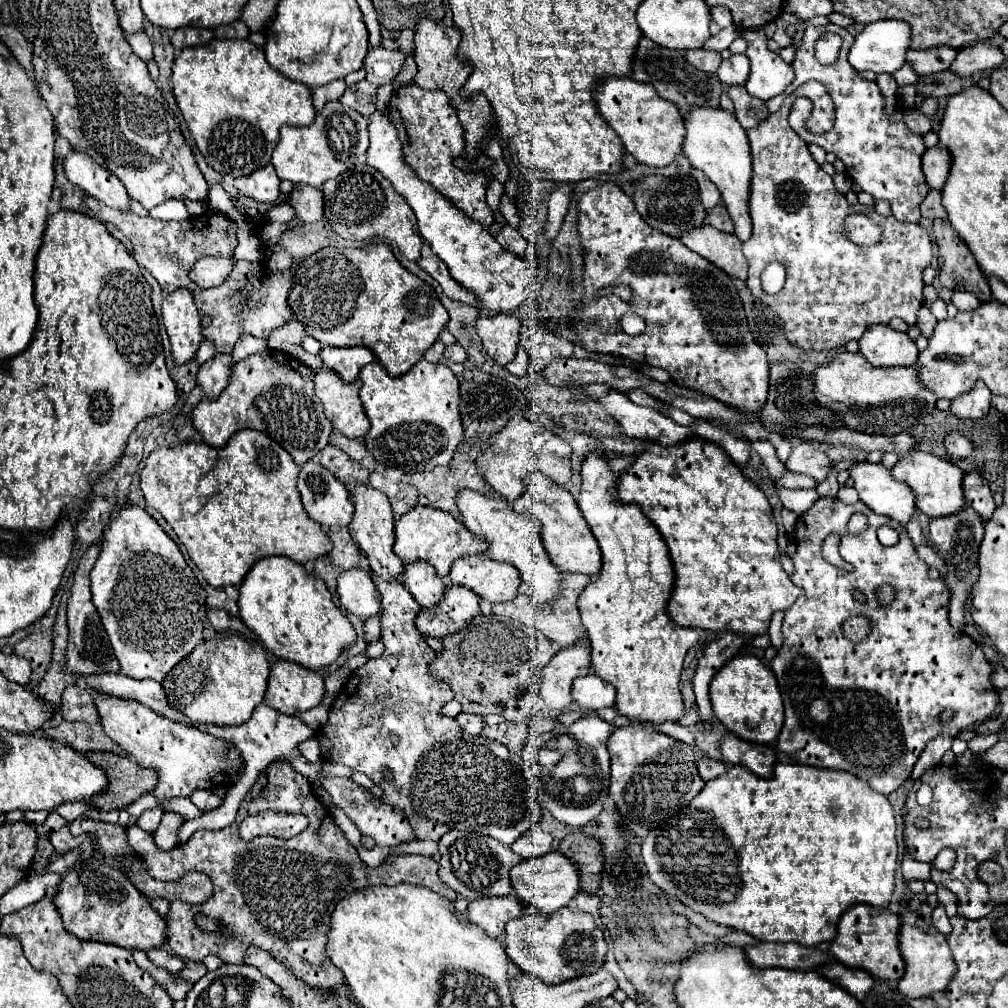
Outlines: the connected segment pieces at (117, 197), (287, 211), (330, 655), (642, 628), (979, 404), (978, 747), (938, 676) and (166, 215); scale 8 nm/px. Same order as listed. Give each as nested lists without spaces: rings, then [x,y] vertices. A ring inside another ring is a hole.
[[[70,151],[64,159],[64,171],[68,181],[86,191],[86,195],[106,203],[118,211],[130,211],[130,195],[108,169],[100,167],[90,155],[80,151]]]
[[[274,205],[268,209],[268,219],[270,221],[278,221],[278,223],[288,223],[294,217],[294,209],[290,209],[290,205]]]
[[[272,555],[256,561],[240,585],[238,607],[240,619],[264,641],[268,651],[306,669],[328,667],[356,641],[356,631],[334,605],[326,583],[288,557]]]
[[[592,449],[582,465],[582,491],[580,491],[580,511],[588,521],[594,537],[602,549],[602,571],[582,593],[580,593],[580,615],[586,627],[590,647],[592,647],[592,667],[594,673],[616,687],[616,711],[628,719],[642,723],[666,723],[684,717],[684,701],[680,693],[680,673],[686,651],[698,641],[698,633],[692,629],[676,625],[668,613],[666,603],[672,591],[674,571],[666,549],[666,543],[652,521],[640,511],[638,505],[624,505],[614,499],[608,489],[616,483],[606,459],[598,449]]]
[[[978,381],[972,391],[952,401],[952,413],[958,419],[982,419],[990,411],[990,397],[992,397],[990,389],[982,381]]]
[[[994,733],[994,735],[974,735],[970,741],[968,741],[968,749],[974,753],[974,755],[984,755],[990,747],[996,745],[1000,737]]]
[[[820,497],[798,521],[796,521],[796,529],[794,529],[794,539],[796,539],[796,555],[792,557],[794,561],[794,573],[792,573],[792,581],[804,589],[804,599],[798,599],[784,615],[784,623],[782,623],[782,635],[784,635],[784,645],[780,647],[780,651],[776,653],[776,657],[770,661],[770,667],[778,679],[778,687],[780,687],[780,693],[782,693],[782,701],[784,701],[784,711],[786,711],[786,719],[784,719],[784,727],[782,727],[782,733],[778,735],[778,741],[776,741],[776,747],[784,753],[788,753],[796,763],[802,763],[802,765],[816,765],[816,767],[828,767],[828,769],[844,769],[844,771],[850,771],[854,773],[856,777],[864,779],[874,791],[882,793],[882,795],[890,795],[894,793],[912,773],[912,767],[914,763],[918,761],[920,753],[924,751],[924,747],[928,745],[928,741],[932,741],[934,737],[938,735],[950,735],[950,737],[956,737],[960,731],[964,729],[970,729],[974,727],[976,723],[982,723],[988,715],[992,715],[992,711],[996,709],[998,705],[998,693],[994,689],[994,685],[990,683],[990,673],[992,673],[992,667],[990,663],[986,661],[982,649],[978,643],[974,643],[968,635],[966,635],[966,649],[962,647],[962,641],[960,641],[960,633],[956,633],[948,621],[948,601],[950,601],[950,591],[948,587],[936,579],[932,581],[928,577],[928,567],[924,561],[918,559],[916,551],[914,551],[914,545],[912,541],[908,539],[908,533],[904,531],[904,527],[888,517],[880,517],[878,513],[872,513],[872,509],[868,509],[862,501],[854,503],[854,505],[846,505],[842,503],[840,499],[832,499],[832,497]],[[852,513],[864,513],[868,517],[868,529],[862,533],[862,535],[848,535],[846,533],[846,523],[850,519]],[[882,525],[888,525],[892,527],[894,531],[898,531],[900,535],[900,541],[892,547],[886,547],[878,541],[878,535],[876,531],[882,527]],[[832,533],[838,533],[842,537],[840,541],[840,555],[844,561],[848,561],[850,565],[854,565],[852,571],[844,571],[840,567],[834,567],[830,565],[824,557],[822,557],[822,541],[824,537],[832,535]],[[880,585],[892,585],[894,589],[894,601],[890,605],[882,605],[878,599],[876,599],[876,591]],[[854,591],[860,591],[866,601],[868,601],[868,609],[866,609],[866,603],[854,599]],[[854,615],[864,615],[870,619],[870,633],[864,641],[860,643],[852,643],[844,637],[842,633],[842,625],[846,619],[854,617]],[[950,709],[954,715],[950,721],[940,721],[940,713]]]
[[[174,199],[174,201],[166,201],[166,203],[158,205],[158,207],[154,207],[150,211],[150,217],[154,217],[154,219],[178,219],[178,221],[184,221],[184,219],[190,217],[190,213],[188,213],[188,209],[186,209],[186,205],[182,201]]]

